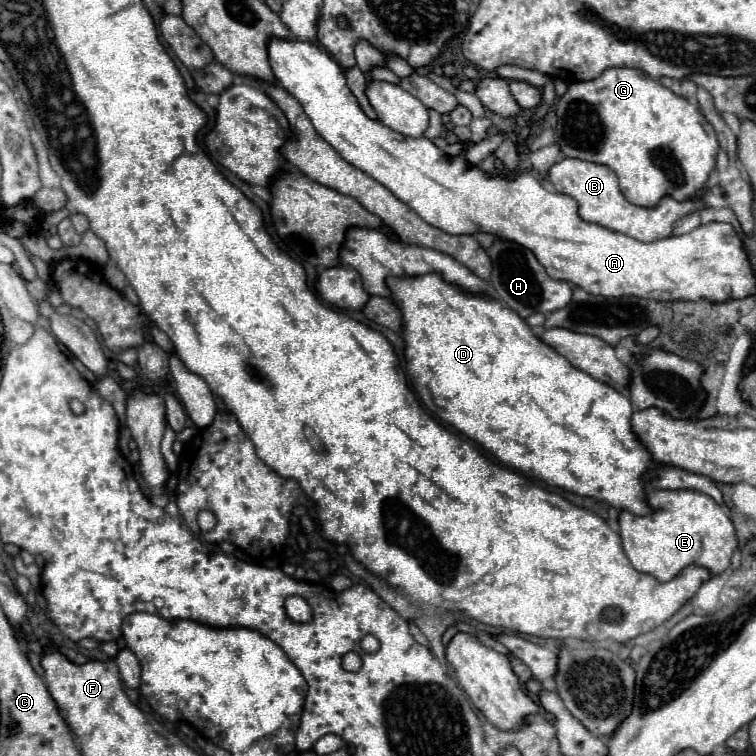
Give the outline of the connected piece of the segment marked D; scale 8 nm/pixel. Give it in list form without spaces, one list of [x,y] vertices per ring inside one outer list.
[[[424,274],[424,276],[416,276],[416,278],[388,278],[388,286],[392,286],[392,302],[396,304],[396,308],[404,316],[404,332],[406,332],[404,342],[406,342],[406,360],[408,360],[410,384],[418,392],[424,406],[432,414],[436,414],[440,420],[454,426],[462,434],[466,434],[470,440],[476,440],[480,446],[490,450],[506,466],[512,466],[512,468],[516,468],[528,476],[534,476],[534,478],[546,482],[548,486],[556,486],[556,488],[574,492],[574,494],[584,496],[584,498],[608,502],[612,508],[626,510],[626,512],[632,512],[636,516],[646,516],[646,514],[654,512],[646,500],[646,488],[648,486],[644,482],[644,476],[648,474],[650,468],[656,466],[656,462],[654,462],[652,454],[648,452],[648,448],[638,440],[638,436],[632,430],[630,422],[632,422],[634,408],[632,408],[630,398],[624,392],[618,392],[616,388],[612,388],[612,386],[592,378],[590,374],[574,368],[564,356],[560,356],[556,350],[552,350],[548,344],[544,344],[538,336],[534,336],[534,332],[530,330],[526,320],[522,320],[514,310],[502,308],[500,302],[494,300],[492,296],[474,296],[474,294],[462,292],[458,286],[444,282],[440,278],[440,274]]]

